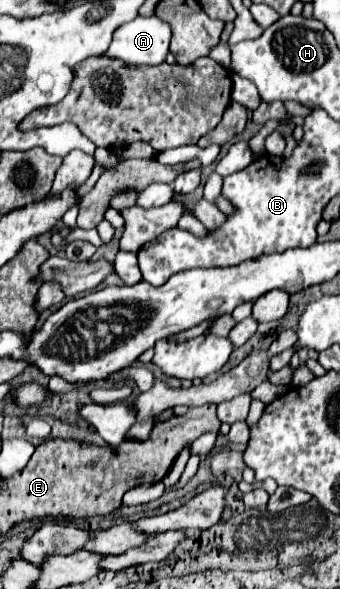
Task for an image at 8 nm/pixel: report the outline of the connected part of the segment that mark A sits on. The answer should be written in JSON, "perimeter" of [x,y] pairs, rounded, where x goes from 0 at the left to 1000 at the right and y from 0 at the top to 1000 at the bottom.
{"perimeter":[[[406,27],[376,41],[359,41],[329,65],[312,88],[318,98],[359,102],[382,112],[476,109],[494,92],[500,44],[465,27]]]}

